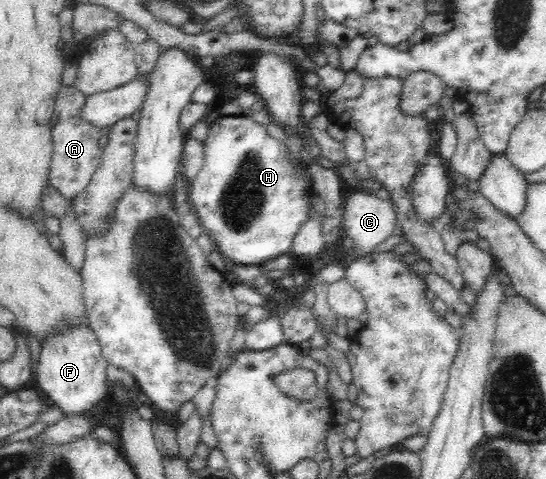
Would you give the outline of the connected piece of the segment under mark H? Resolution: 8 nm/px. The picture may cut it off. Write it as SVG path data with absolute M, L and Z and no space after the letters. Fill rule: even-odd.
M220 115L213 123L208 126L208 136L204 140L204 162L203 167L199 169L199 173L195 176L195 179L189 185L189 205L191 210L198 217L198 223L202 229L202 232L207 234L210 240L215 241L217 249L223 255L223 257L230 264L243 264L243 265L260 265L264 261L273 259L289 253L291 244L295 241L295 235L299 233L301 224L308 218L310 212L311 201L308 199L308 193L311 191L310 173L307 168L305 171L298 171L300 167L288 157L287 146L283 141L277 140L270 136L264 125L261 125L257 121L253 121L249 116L223 116Z

